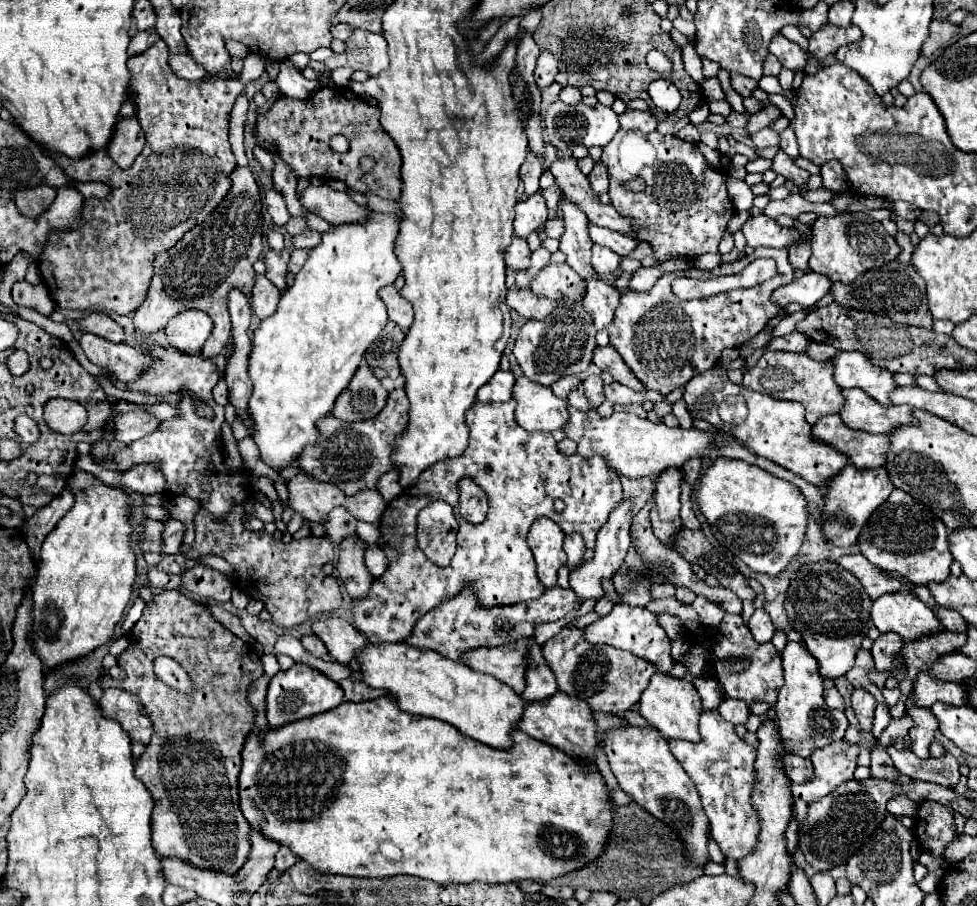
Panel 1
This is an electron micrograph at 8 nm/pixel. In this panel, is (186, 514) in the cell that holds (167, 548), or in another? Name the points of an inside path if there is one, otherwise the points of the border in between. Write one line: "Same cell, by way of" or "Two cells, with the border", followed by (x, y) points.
Two cells, with the border (171, 518), (179, 520), (179, 522), (182, 522), (185, 525), (185, 535), (183, 538), (183, 544)

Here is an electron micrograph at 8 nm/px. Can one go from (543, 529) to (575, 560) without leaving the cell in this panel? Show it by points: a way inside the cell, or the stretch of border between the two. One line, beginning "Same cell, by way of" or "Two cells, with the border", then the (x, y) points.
Two cells, with the border (567, 535), (563, 543), (564, 552), (566, 552), (567, 554), (567, 565)

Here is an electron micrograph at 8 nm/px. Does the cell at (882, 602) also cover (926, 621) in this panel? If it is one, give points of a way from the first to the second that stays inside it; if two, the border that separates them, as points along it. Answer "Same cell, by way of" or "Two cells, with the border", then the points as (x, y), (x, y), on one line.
Same cell, by way of (910, 611), (926, 617)

